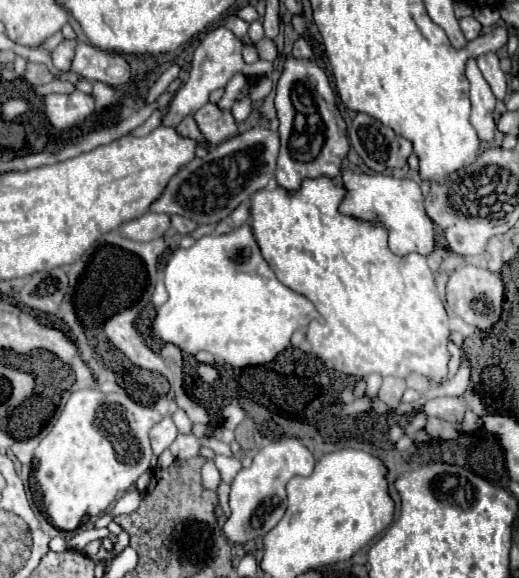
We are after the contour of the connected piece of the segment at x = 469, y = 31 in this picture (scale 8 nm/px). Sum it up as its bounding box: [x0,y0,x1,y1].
[460,16,482,40]

